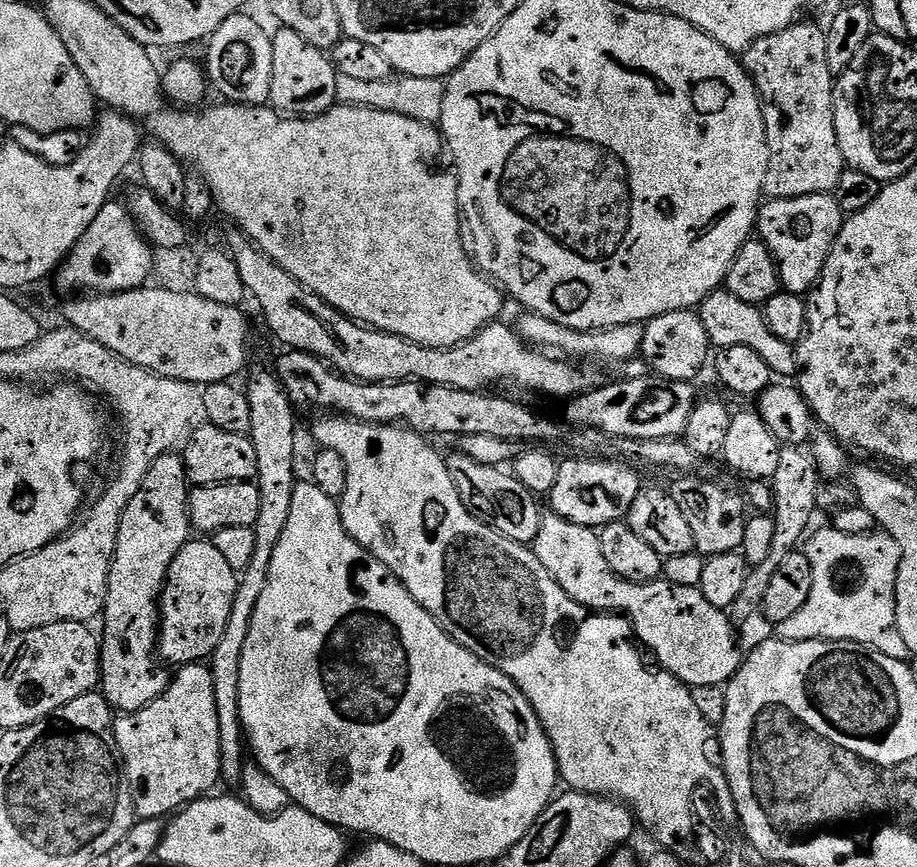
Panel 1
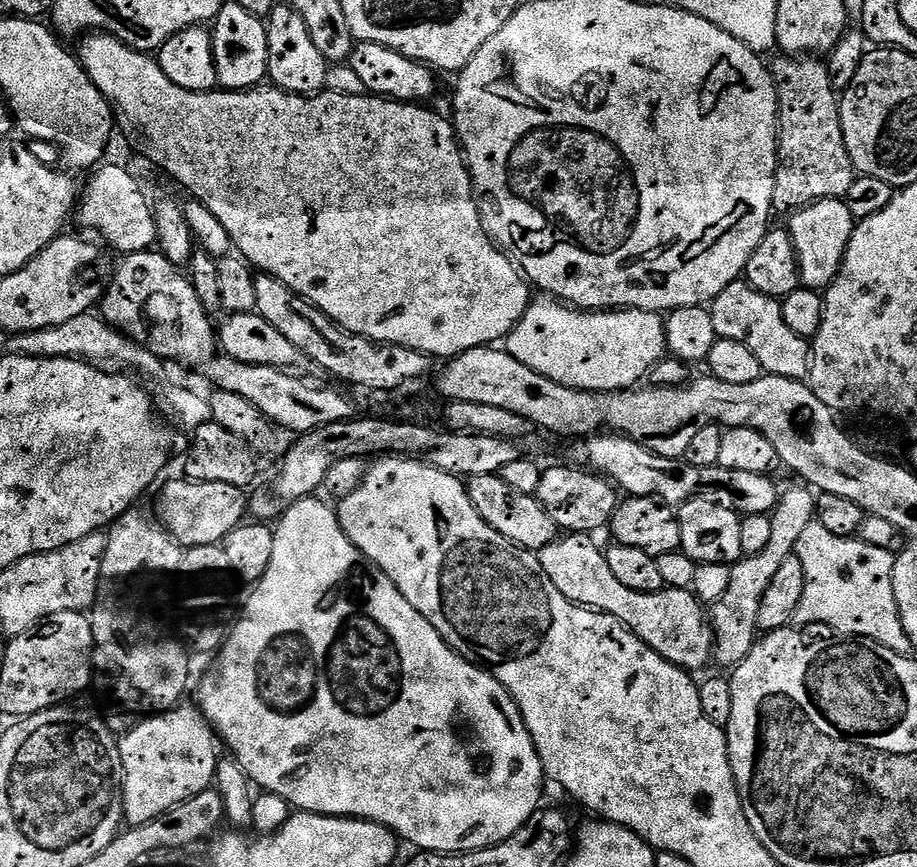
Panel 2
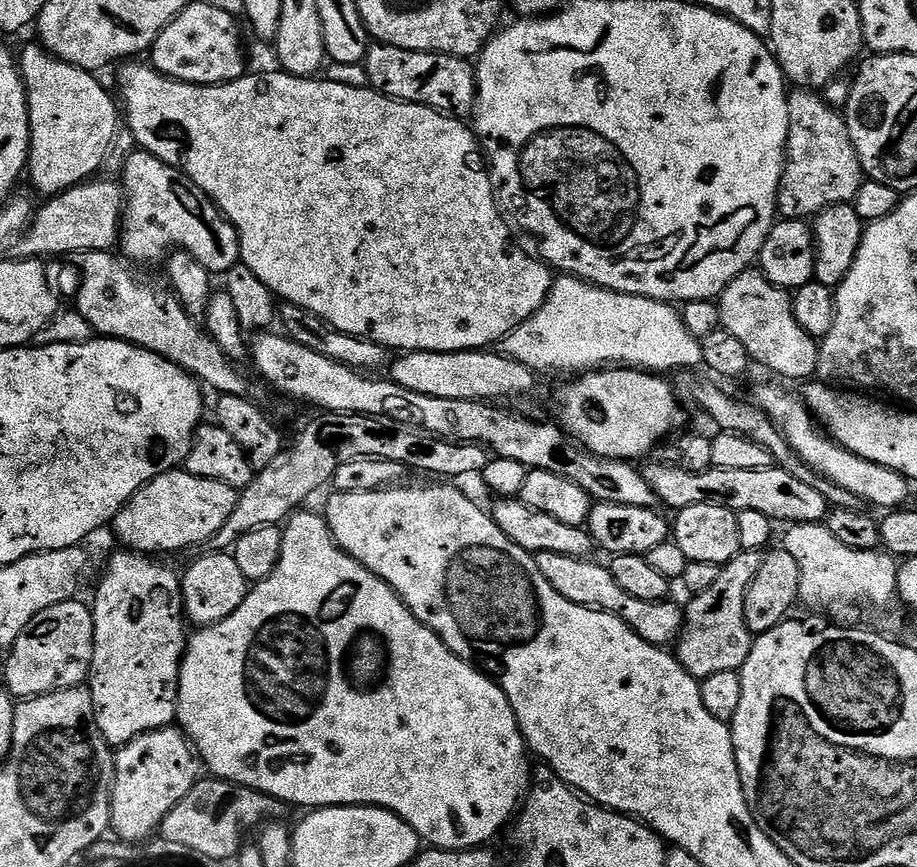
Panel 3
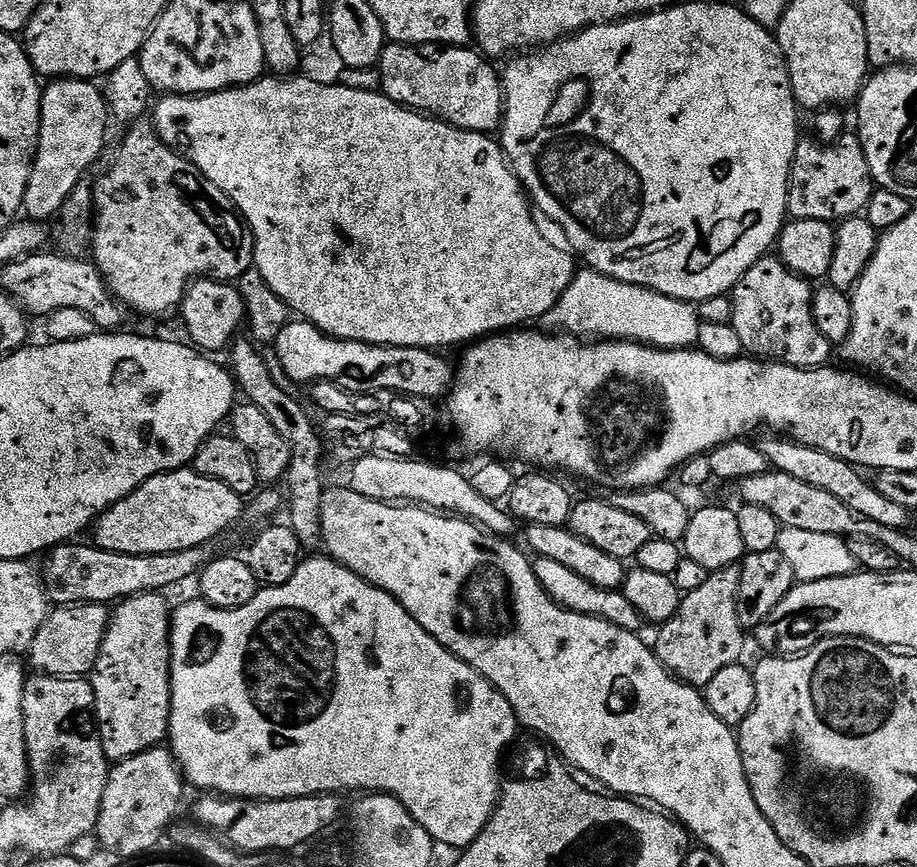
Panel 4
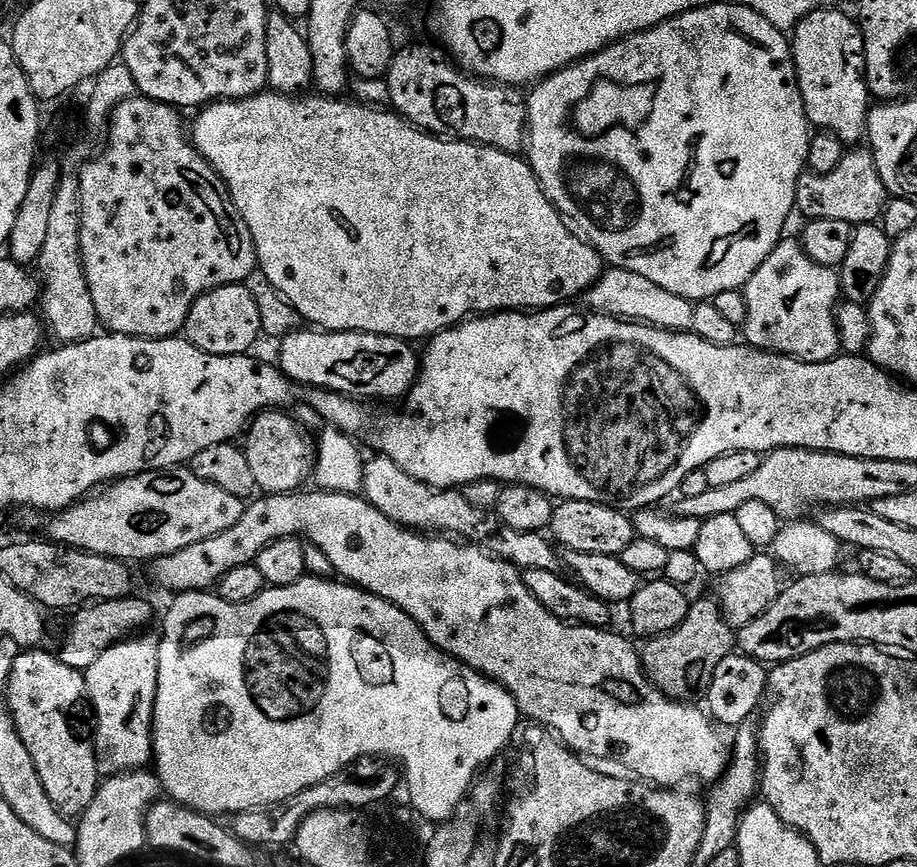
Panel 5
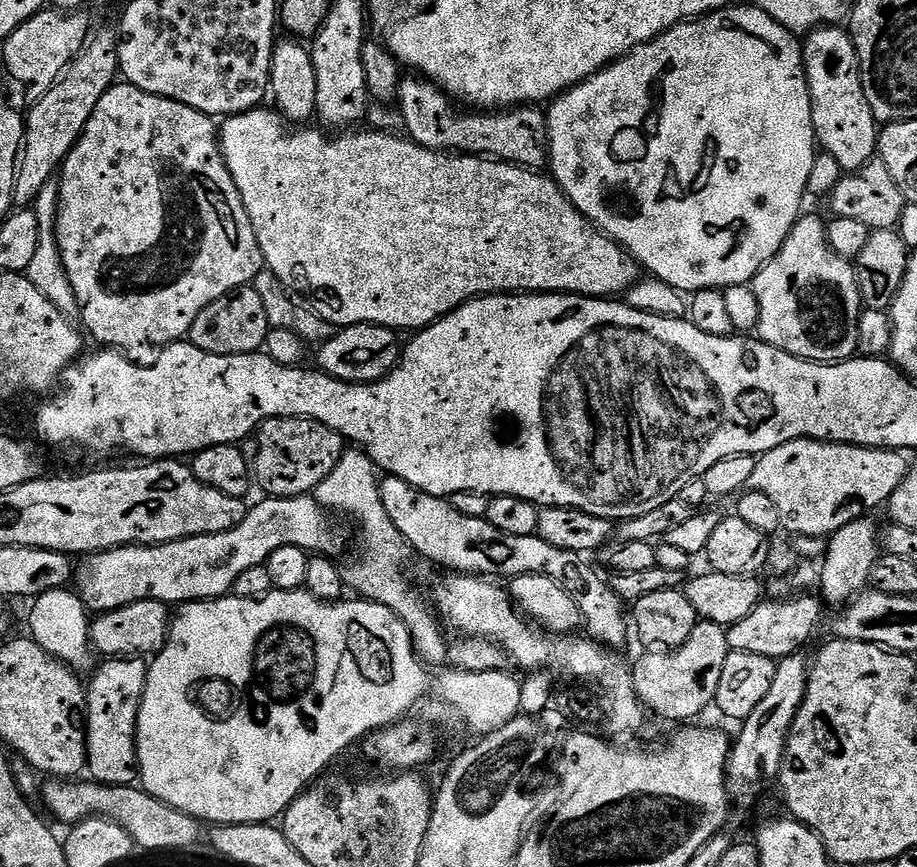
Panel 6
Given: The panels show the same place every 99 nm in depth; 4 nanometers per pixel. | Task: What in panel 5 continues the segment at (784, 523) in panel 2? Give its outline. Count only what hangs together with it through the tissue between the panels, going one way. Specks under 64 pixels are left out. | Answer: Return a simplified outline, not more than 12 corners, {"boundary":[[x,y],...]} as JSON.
{"boundary":[[693,599],[674,630],[642,648],[669,699],[707,697],[733,655],[715,599]]}

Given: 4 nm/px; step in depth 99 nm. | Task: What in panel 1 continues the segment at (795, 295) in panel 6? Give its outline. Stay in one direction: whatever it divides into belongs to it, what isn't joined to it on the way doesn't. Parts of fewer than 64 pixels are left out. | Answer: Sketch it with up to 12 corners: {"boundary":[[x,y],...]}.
{"boundary":[[726,290],[699,305],[709,345],[750,346],[777,377],[799,373],[796,348],[757,305]]}

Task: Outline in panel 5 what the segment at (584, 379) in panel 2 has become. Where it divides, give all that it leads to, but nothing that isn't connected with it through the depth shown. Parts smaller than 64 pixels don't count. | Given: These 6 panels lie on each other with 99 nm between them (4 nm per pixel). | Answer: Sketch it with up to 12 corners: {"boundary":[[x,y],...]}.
{"boundary":[[607,269],[584,298],[595,312],[689,331],[693,301],[634,271]]}

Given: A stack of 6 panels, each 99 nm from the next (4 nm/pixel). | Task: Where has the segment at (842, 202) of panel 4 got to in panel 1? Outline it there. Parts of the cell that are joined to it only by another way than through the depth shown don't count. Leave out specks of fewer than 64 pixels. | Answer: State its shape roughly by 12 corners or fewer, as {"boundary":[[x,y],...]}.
{"boundary":[[827,31],[742,54],[764,108],[770,192],[835,193],[846,171]]}

